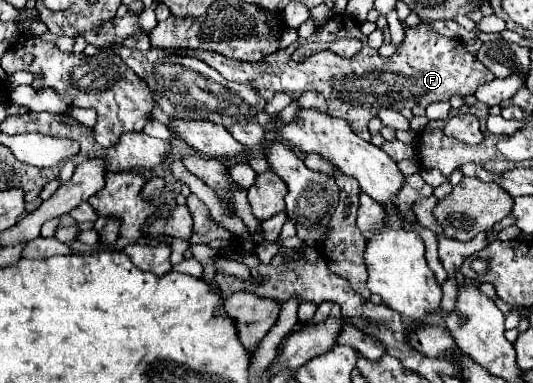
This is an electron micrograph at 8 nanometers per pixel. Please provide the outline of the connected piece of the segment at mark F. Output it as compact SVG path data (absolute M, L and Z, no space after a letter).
M428 23L410 27L406 31L402 49L390 59L380 57L378 51L366 43L366 37L362 33L352 33L350 37L356 37L364 43L360 53L352 59L344 59L324 51L316 53L304 63L294 63L290 59L290 49L268 55L266 63L242 63L236 59L226 59L212 51L184 51L184 55L198 55L198 59L214 67L228 81L252 83L252 87L256 87L256 91L260 91L266 101L270 101L274 93L288 93L296 101L304 91L318 91L328 103L328 115L348 121L352 131L366 141L370 141L368 121L376 117L376 113L384 107L400 111L404 107L412 109L416 105L426 107L432 101L450 101L452 95L476 93L482 83L492 79L492 73L488 73L458 39L438 35Z

